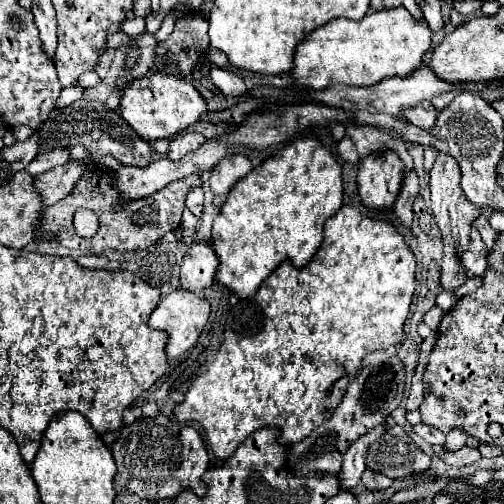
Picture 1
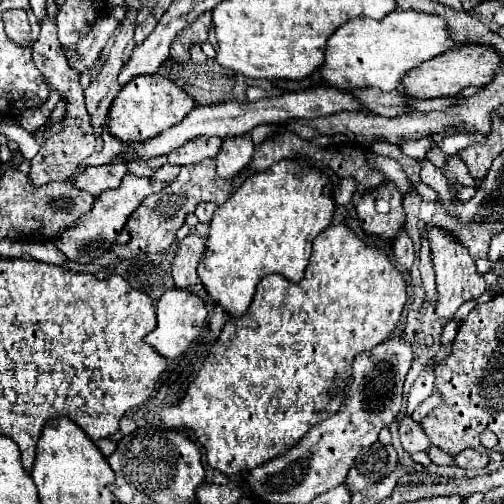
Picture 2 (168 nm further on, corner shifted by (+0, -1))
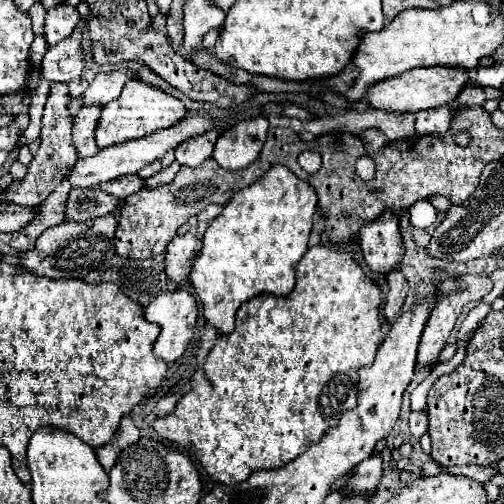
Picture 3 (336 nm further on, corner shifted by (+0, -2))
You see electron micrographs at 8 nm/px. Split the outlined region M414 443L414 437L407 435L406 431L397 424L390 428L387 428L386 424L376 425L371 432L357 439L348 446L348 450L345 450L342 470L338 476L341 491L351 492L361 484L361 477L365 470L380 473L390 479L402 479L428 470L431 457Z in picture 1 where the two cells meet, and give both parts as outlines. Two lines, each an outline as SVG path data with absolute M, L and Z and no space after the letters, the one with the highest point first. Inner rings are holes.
M386 424L376 425L371 432L360 437L345 450L342 470L340 470L339 486L341 491L351 492L361 484L362 474L365 473L367 448L384 433Z
M401 426L385 428L381 437L367 448L366 470L390 479L402 479L428 470L431 457L414 443L414 437L407 435Z

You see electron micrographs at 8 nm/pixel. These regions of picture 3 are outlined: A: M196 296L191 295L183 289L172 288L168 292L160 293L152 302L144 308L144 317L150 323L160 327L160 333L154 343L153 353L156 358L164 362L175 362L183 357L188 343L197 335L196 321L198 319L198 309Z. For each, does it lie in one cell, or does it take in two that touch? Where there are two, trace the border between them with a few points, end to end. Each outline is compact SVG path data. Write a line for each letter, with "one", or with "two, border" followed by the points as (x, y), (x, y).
A: one

